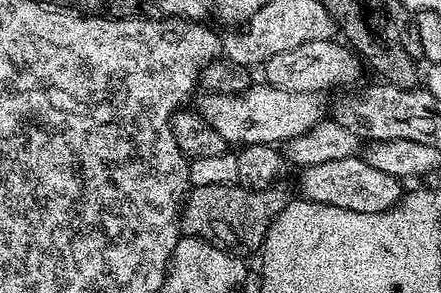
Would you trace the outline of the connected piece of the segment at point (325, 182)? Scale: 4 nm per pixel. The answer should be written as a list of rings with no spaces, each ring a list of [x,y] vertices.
[[[355,156],[344,160],[328,160],[328,164],[312,164],[301,171],[298,190],[307,202],[332,204],[336,208],[348,208],[352,212],[384,212],[398,205],[404,193],[403,183],[380,168],[372,168],[365,157]]]

